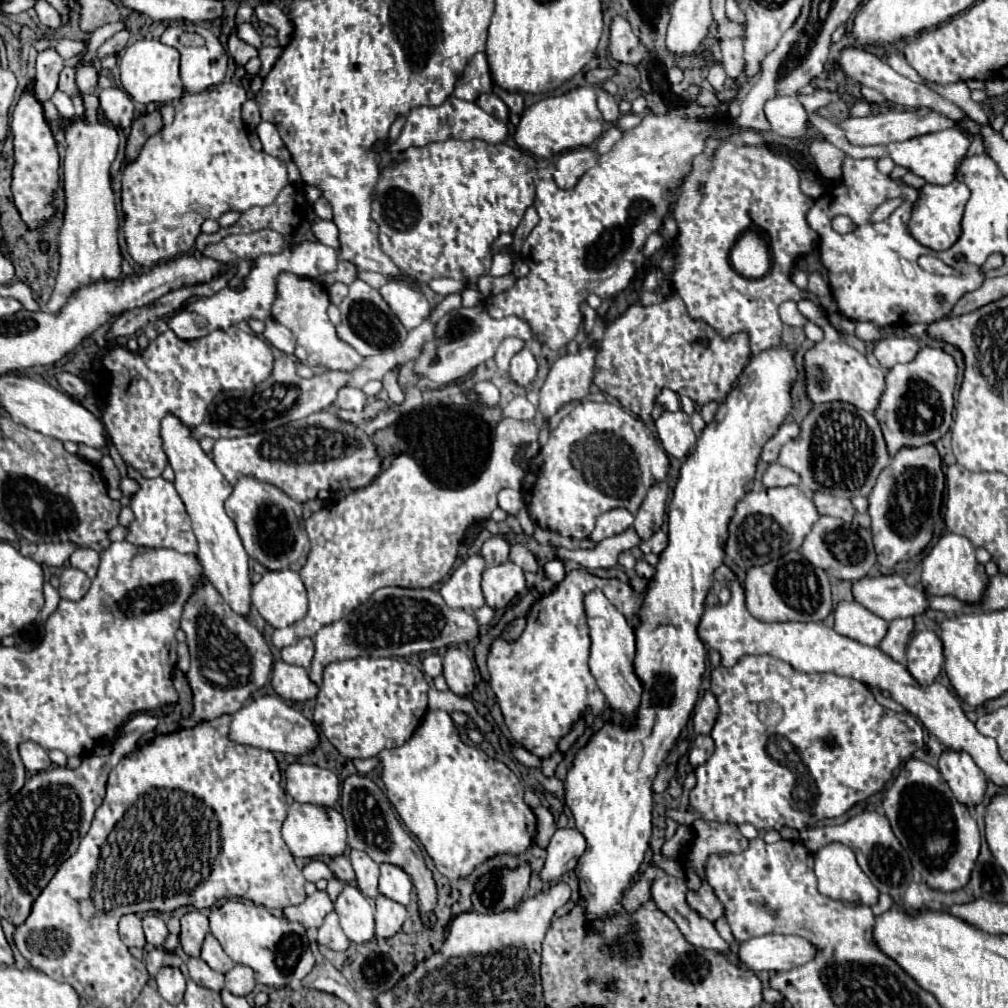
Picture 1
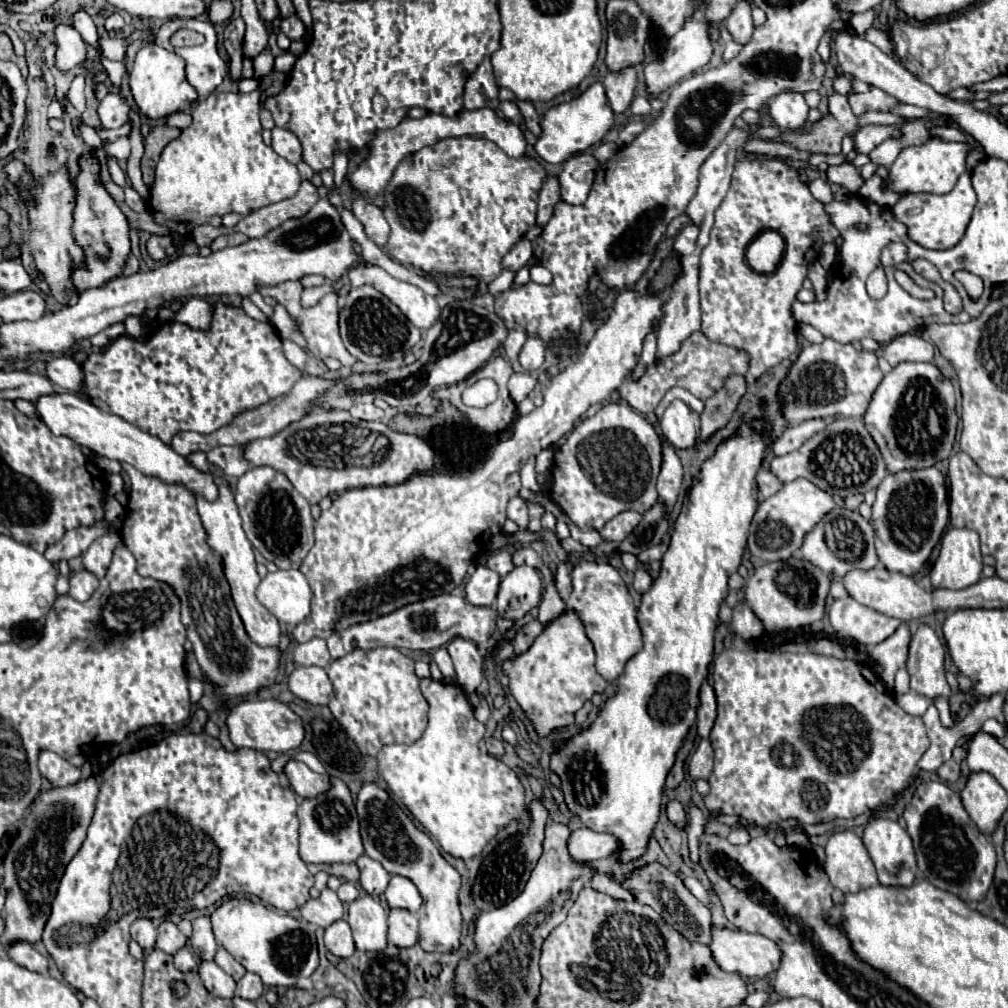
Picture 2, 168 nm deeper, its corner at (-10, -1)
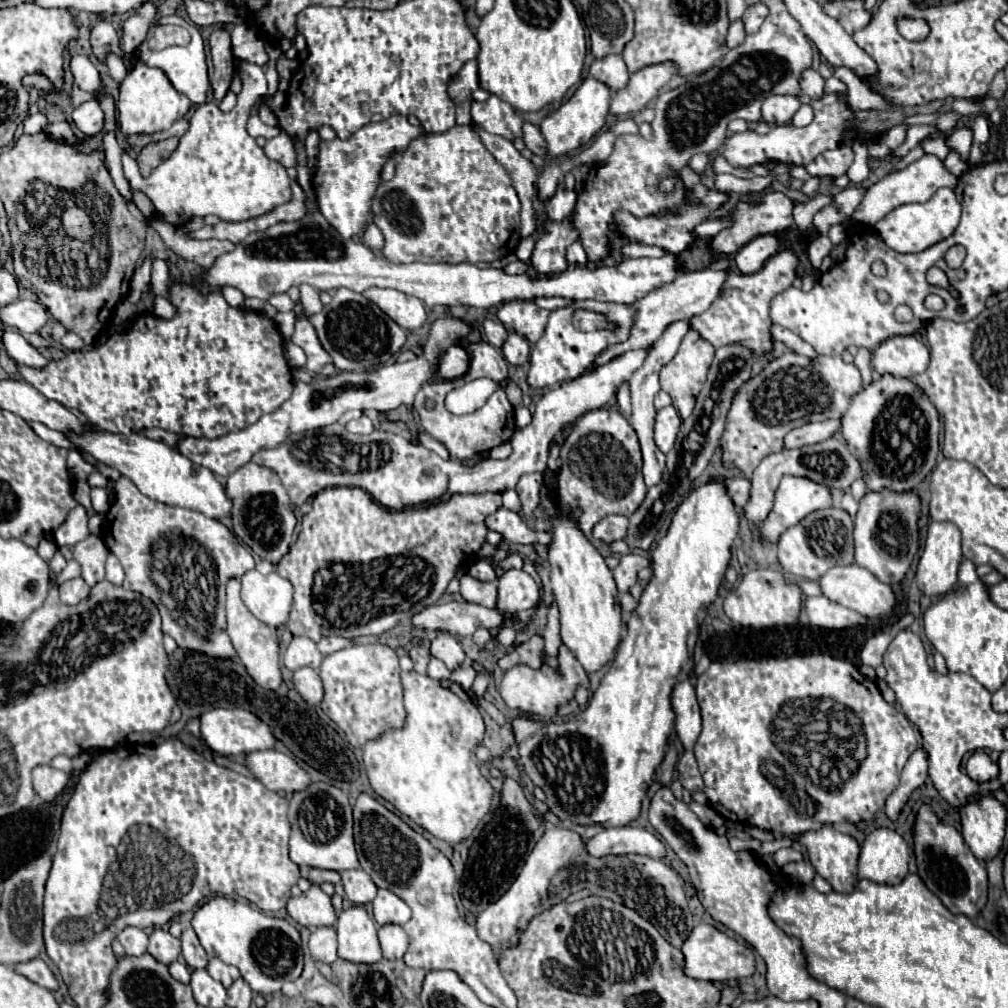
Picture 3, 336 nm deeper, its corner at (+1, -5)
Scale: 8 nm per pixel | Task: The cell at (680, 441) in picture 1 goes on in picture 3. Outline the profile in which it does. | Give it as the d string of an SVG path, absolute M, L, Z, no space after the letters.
M665 406L665 408L661 408L657 412L657 418L655 418L655 442L657 442L661 452L667 454L673 448L679 426L681 426L681 418L679 418L679 414L677 414L677 410L673 406Z

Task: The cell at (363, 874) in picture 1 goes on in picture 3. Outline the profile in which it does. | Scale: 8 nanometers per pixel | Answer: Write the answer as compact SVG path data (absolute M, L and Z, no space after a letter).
M361 868L345 870L345 872L341 872L341 878L343 878L345 896L353 904L369 904L375 898L377 886L373 884L373 880L369 880L369 874L365 870L361 870Z

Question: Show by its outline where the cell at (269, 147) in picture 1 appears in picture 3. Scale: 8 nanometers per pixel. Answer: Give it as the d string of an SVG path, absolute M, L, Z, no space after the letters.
M281 132L275 138L269 138L263 150L265 150L265 156L269 160L275 160L275 162L279 162L285 168L297 166L297 156L295 156L293 142L291 142L291 138L285 132Z

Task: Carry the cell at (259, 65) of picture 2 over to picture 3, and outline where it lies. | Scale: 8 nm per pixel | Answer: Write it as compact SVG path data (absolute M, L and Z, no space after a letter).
M225 24L225 28L231 32L231 48L233 54L245 62L265 66L267 54L263 48L263 38L259 36L259 30L251 24Z

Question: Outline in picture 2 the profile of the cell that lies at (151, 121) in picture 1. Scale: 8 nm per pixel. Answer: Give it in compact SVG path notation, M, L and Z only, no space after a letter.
M156 126L146 136L146 152L142 158L142 178L148 188L154 184L154 168L156 168L156 162L160 160L162 150L166 148L168 142L172 142L178 136L180 136L180 130L170 126Z

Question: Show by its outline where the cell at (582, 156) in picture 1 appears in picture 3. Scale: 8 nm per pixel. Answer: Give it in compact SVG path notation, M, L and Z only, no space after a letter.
M559 188L555 192L555 196L547 202L545 206L545 212L551 220L563 220L565 216L569 216L575 208L575 200L577 200L577 192L575 190L565 190L565 188Z

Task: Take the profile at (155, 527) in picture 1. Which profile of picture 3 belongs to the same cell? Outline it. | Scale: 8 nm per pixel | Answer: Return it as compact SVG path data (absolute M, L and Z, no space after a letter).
M125 476L115 482L115 492L117 500L105 514L101 538L125 570L123 588L141 592L155 602L163 618L163 632L175 638L181 648L193 648L193 652L205 652L205 656L225 656L225 660L235 660L237 652L227 636L225 622L225 584L229 576L243 576L247 570L253 570L253 556L219 520L207 518L201 512L155 502L141 494Z

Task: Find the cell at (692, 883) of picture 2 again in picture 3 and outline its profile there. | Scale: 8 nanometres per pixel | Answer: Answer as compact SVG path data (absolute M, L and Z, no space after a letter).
M699 922L691 936L681 946L681 952L685 956L685 972L691 978L697 980L709 980L709 982L729 982L739 978L749 978L755 974L755 954L745 944L739 944L735 938L727 936L725 932L717 930L711 924Z

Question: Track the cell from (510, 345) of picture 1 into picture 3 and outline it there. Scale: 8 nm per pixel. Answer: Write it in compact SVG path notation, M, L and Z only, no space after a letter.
M485 320L483 326L485 326L487 342L489 342L491 346L495 346L495 348L501 348L501 346L505 344L507 336L509 336L507 328L505 328L501 322L497 322L497 320Z

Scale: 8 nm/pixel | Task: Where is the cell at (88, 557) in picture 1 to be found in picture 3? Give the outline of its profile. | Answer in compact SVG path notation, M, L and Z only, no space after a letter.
M87 536L79 544L75 544L73 558L81 564L81 578L95 586L97 582L105 580L105 558L109 550L99 536Z

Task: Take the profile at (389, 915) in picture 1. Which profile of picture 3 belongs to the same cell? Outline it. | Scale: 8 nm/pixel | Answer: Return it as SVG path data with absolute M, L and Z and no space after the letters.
M385 924L379 928L379 942L383 950L383 958L395 960L403 958L407 952L407 932L399 924Z

